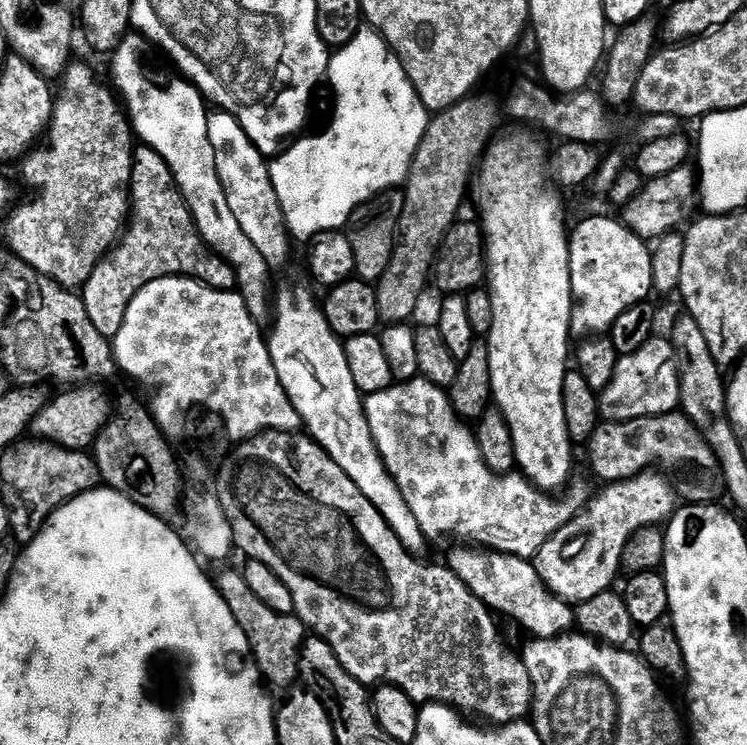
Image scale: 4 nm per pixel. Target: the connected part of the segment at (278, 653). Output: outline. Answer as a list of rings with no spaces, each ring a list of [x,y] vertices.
[[[243,571],[224,572],[220,577],[218,575],[215,577],[214,583],[226,606],[230,606],[234,622],[242,626],[248,639],[251,659],[255,660],[261,677],[276,688],[291,689],[293,687],[291,684],[297,683],[300,674],[300,647],[304,645],[306,639],[304,623],[295,614],[287,616],[270,610],[270,606],[266,606],[262,598],[255,596],[250,586],[246,586]]]

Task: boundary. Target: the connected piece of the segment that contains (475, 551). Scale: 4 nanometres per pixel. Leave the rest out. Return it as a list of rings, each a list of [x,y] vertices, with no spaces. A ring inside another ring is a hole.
[[[460,546],[449,554],[447,567],[489,610],[509,616],[521,624],[532,638],[551,638],[567,633],[574,624],[574,608],[565,604],[542,582],[535,563],[522,556],[485,550],[479,546]]]

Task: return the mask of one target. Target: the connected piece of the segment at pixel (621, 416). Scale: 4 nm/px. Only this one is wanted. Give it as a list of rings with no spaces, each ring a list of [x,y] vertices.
[[[653,338],[642,346],[642,350],[634,350],[634,354],[621,356],[618,366],[614,370],[614,378],[610,378],[610,386],[599,393],[600,415],[605,421],[637,420],[647,416],[661,416],[667,412],[674,412],[680,408],[680,371],[676,368],[676,355],[672,349],[671,339]]]

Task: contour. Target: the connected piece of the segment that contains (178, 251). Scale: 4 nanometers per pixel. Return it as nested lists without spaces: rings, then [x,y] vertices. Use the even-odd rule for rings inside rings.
[[[140,146],[132,153],[130,219],[118,243],[97,264],[82,289],[86,314],[90,314],[94,330],[109,338],[116,337],[118,330],[122,330],[122,318],[126,318],[126,306],[130,306],[134,294],[138,294],[142,286],[167,276],[191,276],[223,292],[236,288],[234,270],[204,243],[166,162],[154,149]]]

